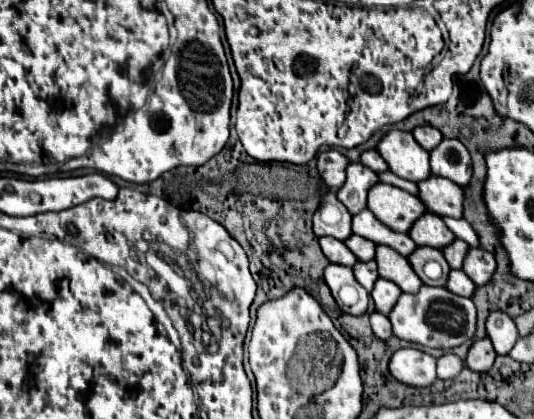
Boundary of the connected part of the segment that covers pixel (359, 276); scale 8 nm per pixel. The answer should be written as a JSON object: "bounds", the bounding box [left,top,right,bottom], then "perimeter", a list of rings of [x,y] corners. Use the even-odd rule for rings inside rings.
{"bounds":[353,261,379,291],"perimeter":[[[359,261],[359,263],[353,267],[353,273],[355,273],[355,279],[357,279],[367,291],[371,291],[373,285],[375,285],[375,281],[379,279],[377,263],[375,263],[375,261],[367,261],[367,263],[361,263],[361,261]]]}

